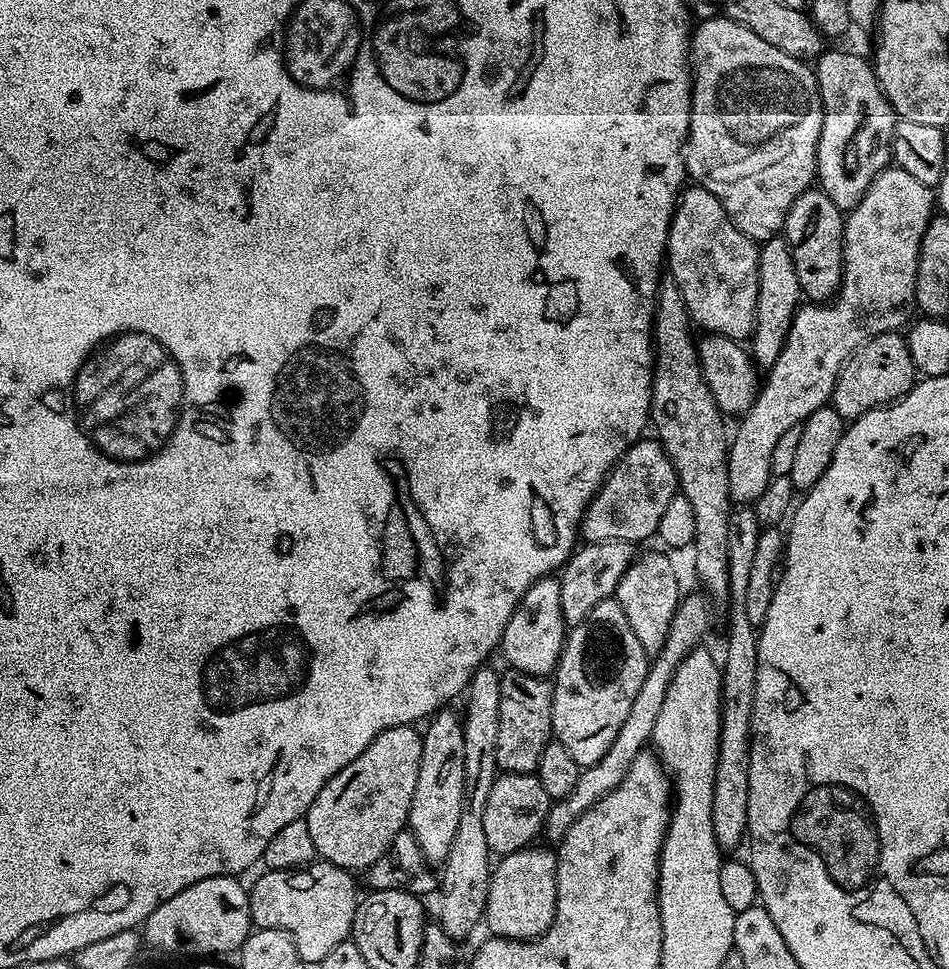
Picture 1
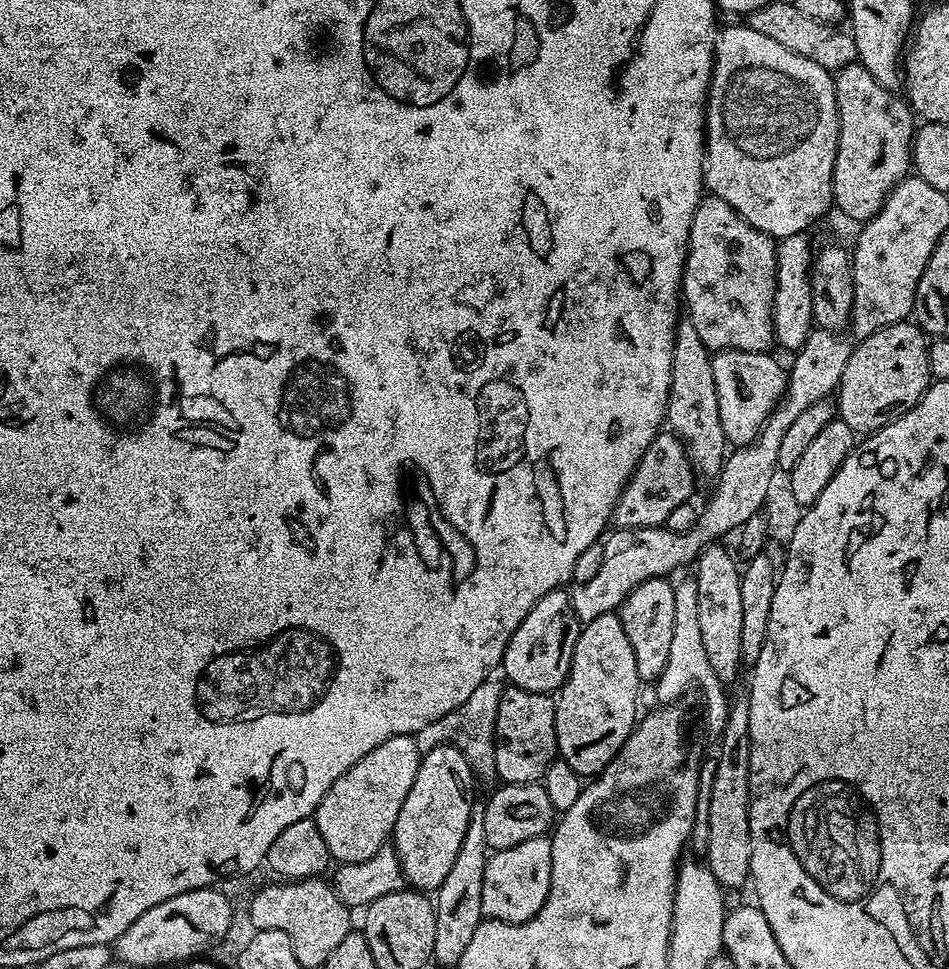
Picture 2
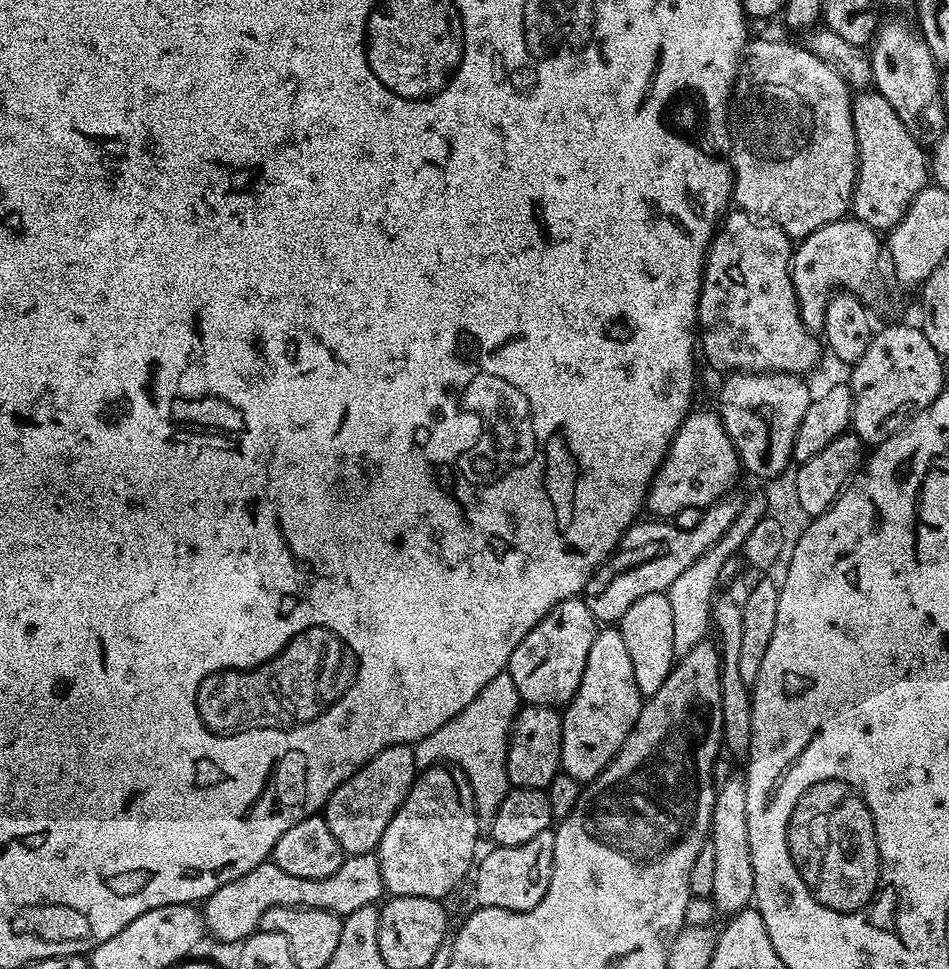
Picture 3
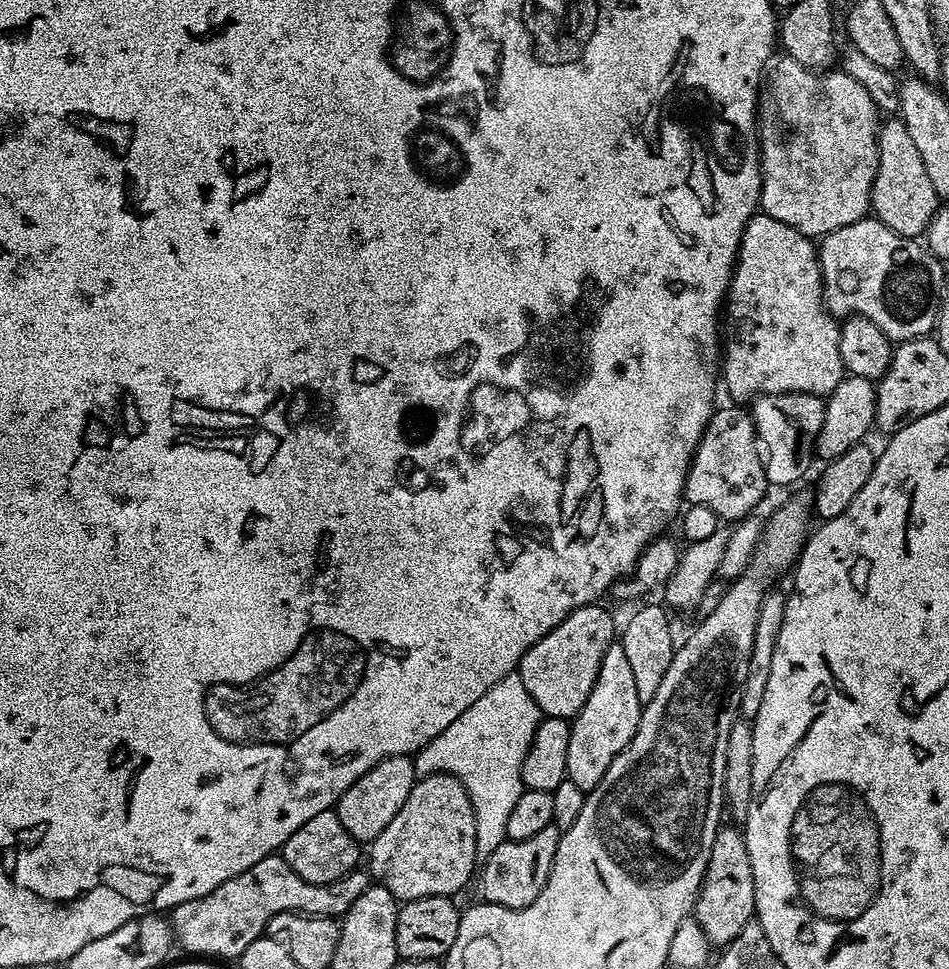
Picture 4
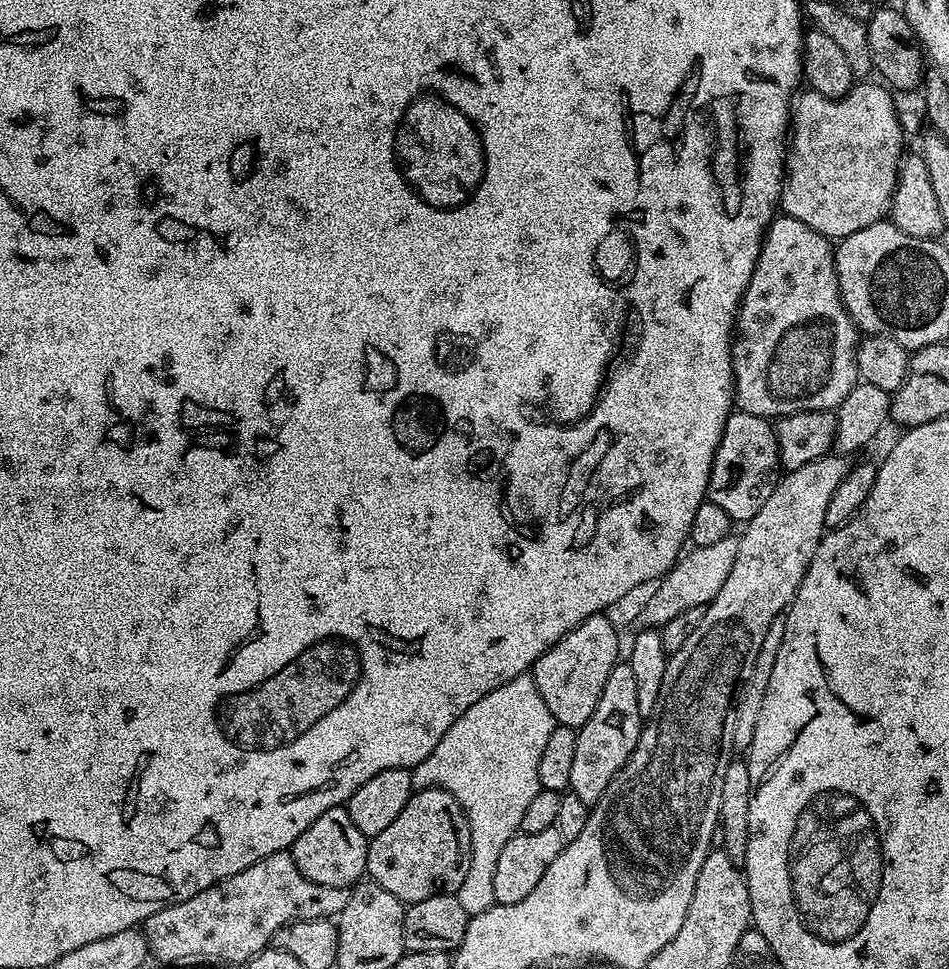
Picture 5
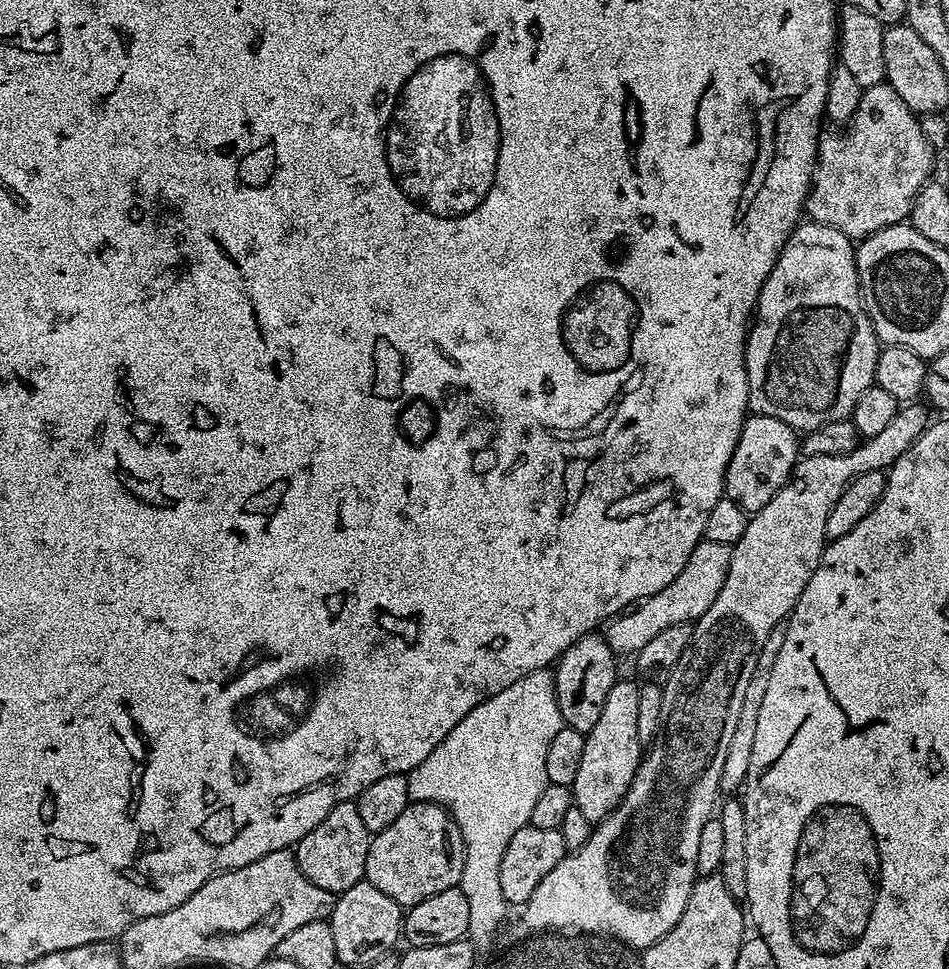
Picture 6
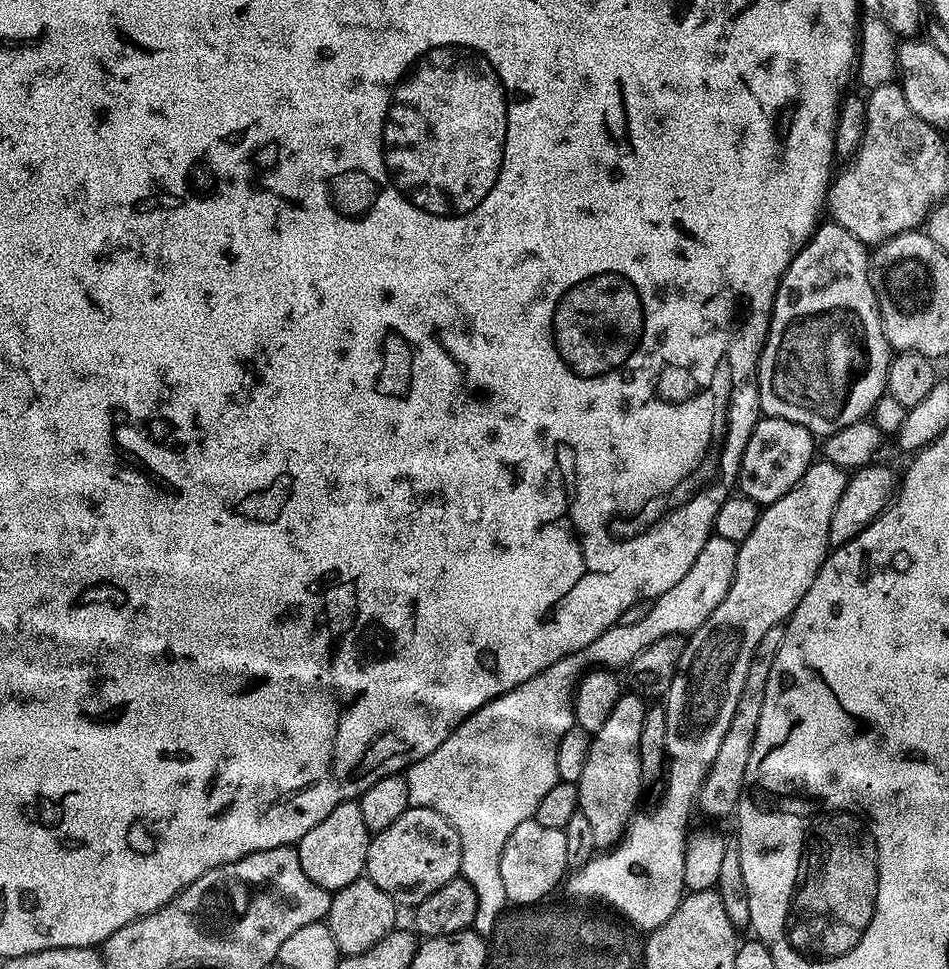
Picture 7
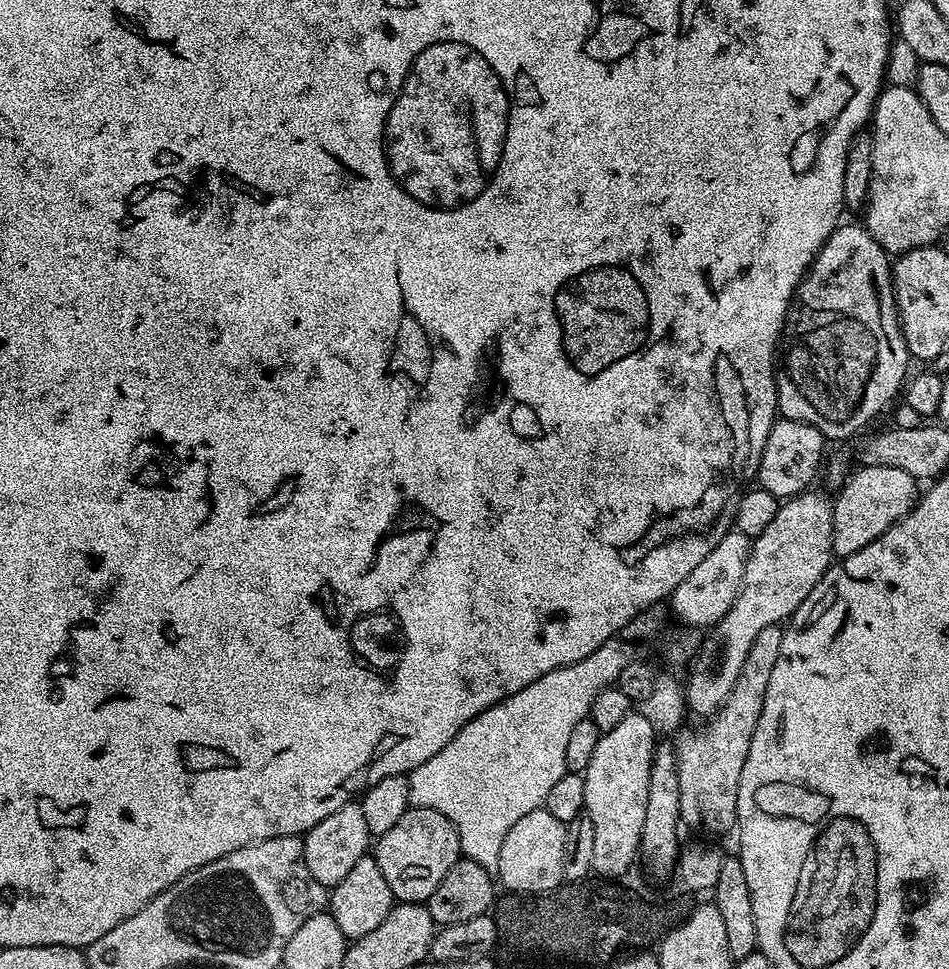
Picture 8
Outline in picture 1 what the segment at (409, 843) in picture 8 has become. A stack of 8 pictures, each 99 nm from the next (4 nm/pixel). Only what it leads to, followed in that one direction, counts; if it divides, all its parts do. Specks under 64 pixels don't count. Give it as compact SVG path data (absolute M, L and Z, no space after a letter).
M441 710L427 721L422 735L422 762L418 770L418 786L414 786L414 802L410 802L407 831L412 833L418 842L424 857L433 866L443 865L450 854L450 846L454 846L454 834L458 834L458 818L462 815L462 794L464 793L464 771L466 770L466 742L461 717L455 716L452 710Z

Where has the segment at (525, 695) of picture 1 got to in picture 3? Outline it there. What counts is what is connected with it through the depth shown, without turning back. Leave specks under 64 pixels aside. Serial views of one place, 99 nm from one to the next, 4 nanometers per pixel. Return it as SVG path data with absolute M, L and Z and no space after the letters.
M524 704L514 718L508 753L506 754L506 774L512 788L538 788L546 790L550 782L561 772L562 722L563 715L556 708L544 704Z

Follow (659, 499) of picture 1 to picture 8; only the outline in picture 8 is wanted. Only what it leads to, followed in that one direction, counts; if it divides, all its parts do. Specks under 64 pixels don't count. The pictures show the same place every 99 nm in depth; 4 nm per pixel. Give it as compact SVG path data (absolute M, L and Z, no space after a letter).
M777 419L766 438L760 469L755 474L759 487L777 498L791 498L797 496L799 492L809 491L813 487L812 479L815 478L819 468L821 471L822 461L826 456L824 444L826 438L814 426L801 420Z

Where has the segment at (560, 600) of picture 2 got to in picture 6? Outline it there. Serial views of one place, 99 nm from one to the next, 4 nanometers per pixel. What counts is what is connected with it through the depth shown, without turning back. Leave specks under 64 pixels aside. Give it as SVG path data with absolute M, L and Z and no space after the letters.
M589 634L578 638L574 646L570 646L560 655L554 665L556 678L556 701L565 725L587 734L594 730L598 718L602 714L602 706L606 706L606 694L616 685L617 653L610 650L607 639L600 634Z

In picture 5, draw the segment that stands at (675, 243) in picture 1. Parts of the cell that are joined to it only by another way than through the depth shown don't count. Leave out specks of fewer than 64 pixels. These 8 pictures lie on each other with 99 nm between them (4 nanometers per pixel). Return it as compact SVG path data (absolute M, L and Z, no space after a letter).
M777 215L764 236L754 274L736 312L732 346L735 407L746 414L765 418L810 410L831 412L840 407L842 398L846 398L846 394L850 394L852 387L858 383L857 347L858 329L840 297L833 241L818 234L818 230L810 230L806 222Z

